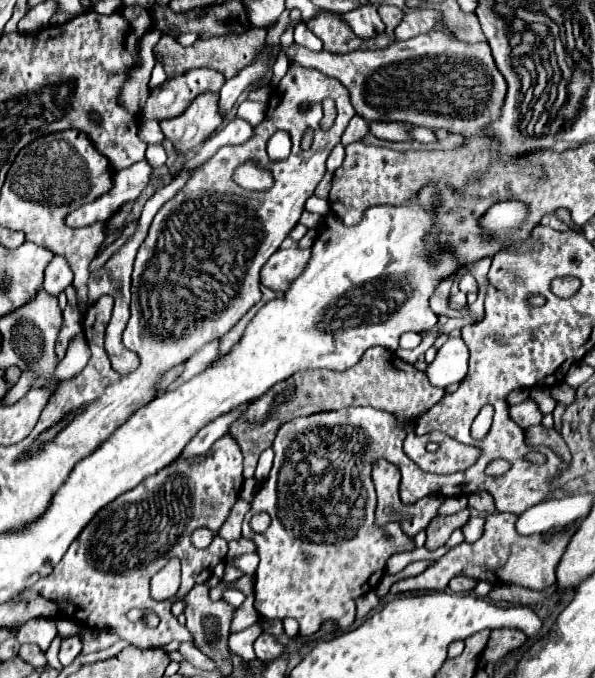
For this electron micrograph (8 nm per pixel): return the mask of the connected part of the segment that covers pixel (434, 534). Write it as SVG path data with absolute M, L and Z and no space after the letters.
M461 510L461 512L451 514L451 516L435 516L427 526L425 548L437 550L439 546L443 546L449 540L453 530L461 528L467 520L469 520L469 510Z

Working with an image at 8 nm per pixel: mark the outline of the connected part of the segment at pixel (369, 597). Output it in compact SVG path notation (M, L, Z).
M367 592L363 598L359 598L357 602L357 618L365 618L371 610L375 610L379 606L379 598L375 592Z

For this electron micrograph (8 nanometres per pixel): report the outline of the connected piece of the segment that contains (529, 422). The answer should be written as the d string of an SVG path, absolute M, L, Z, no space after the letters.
M527 398L527 400L521 402L521 404L511 406L509 416L511 416L523 430L529 428L529 426L535 426L535 424L541 424L541 420L543 420L541 410L537 408L537 404L535 404L531 398Z

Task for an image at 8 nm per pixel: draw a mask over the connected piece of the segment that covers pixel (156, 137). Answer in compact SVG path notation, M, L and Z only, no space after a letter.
M155 120L145 122L145 126L139 128L139 138L147 144L161 144L163 142L163 132L159 128L159 122L155 122Z

